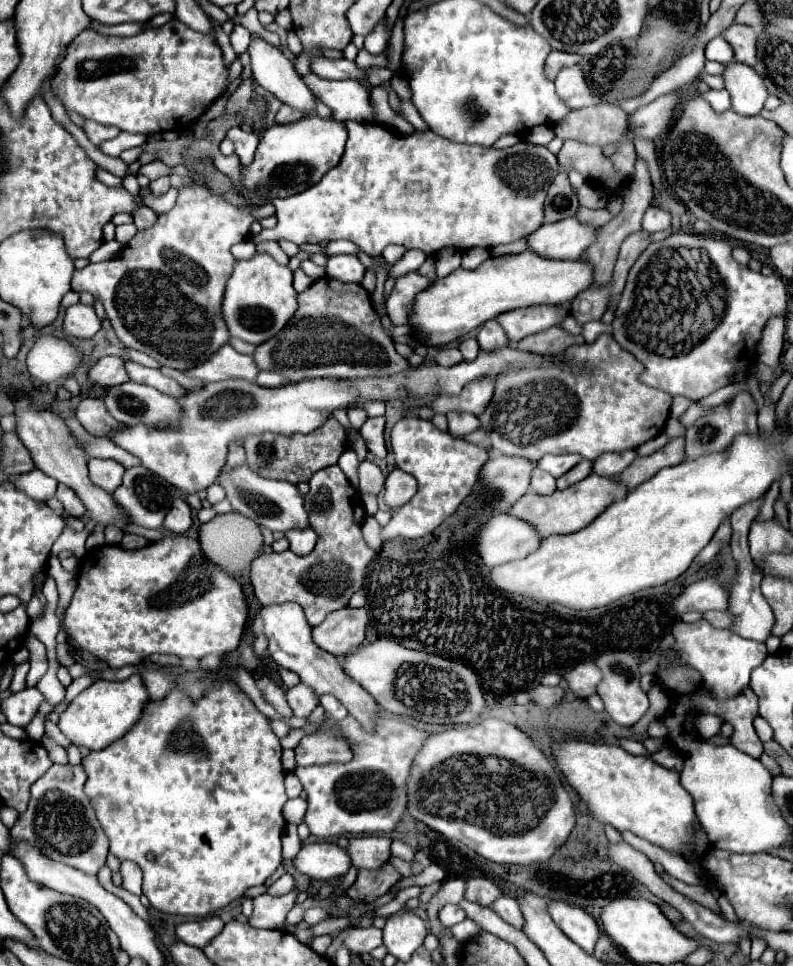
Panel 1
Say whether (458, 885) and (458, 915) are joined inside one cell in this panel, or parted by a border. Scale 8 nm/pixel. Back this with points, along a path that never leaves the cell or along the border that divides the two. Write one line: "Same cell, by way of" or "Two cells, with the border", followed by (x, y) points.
Two cells, with the border (444, 927), (439, 919), (439, 913), (441, 912), (441, 909), (443, 909), (443, 907), (445, 907), (445, 905), (448, 904), (459, 904)

